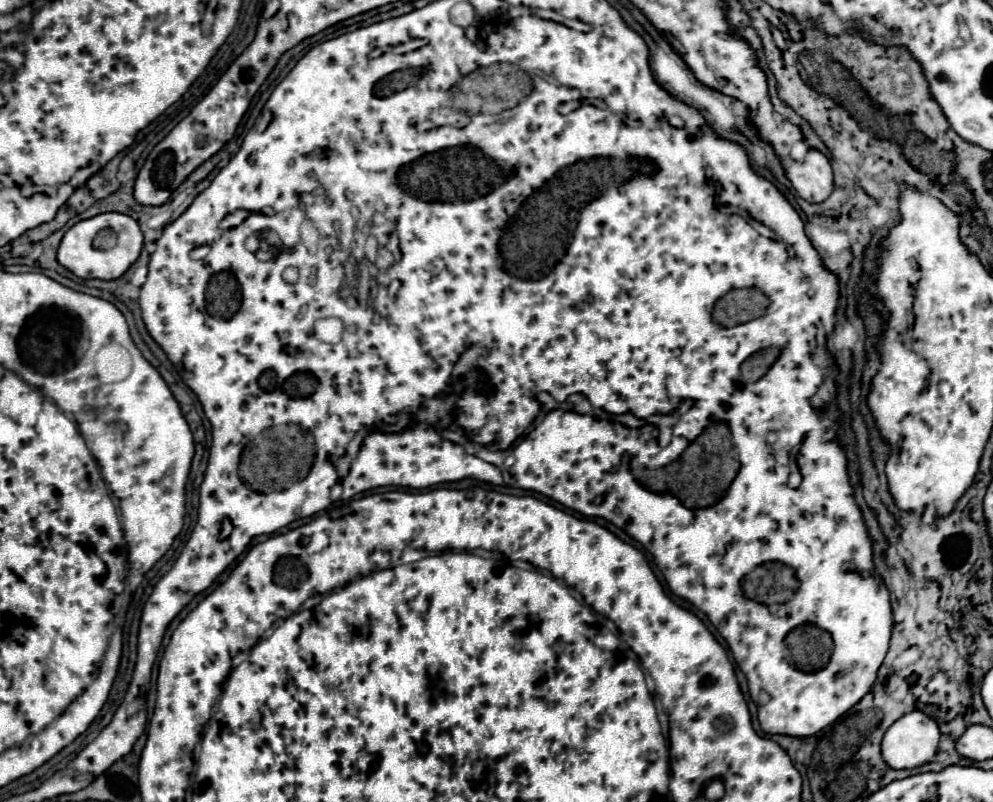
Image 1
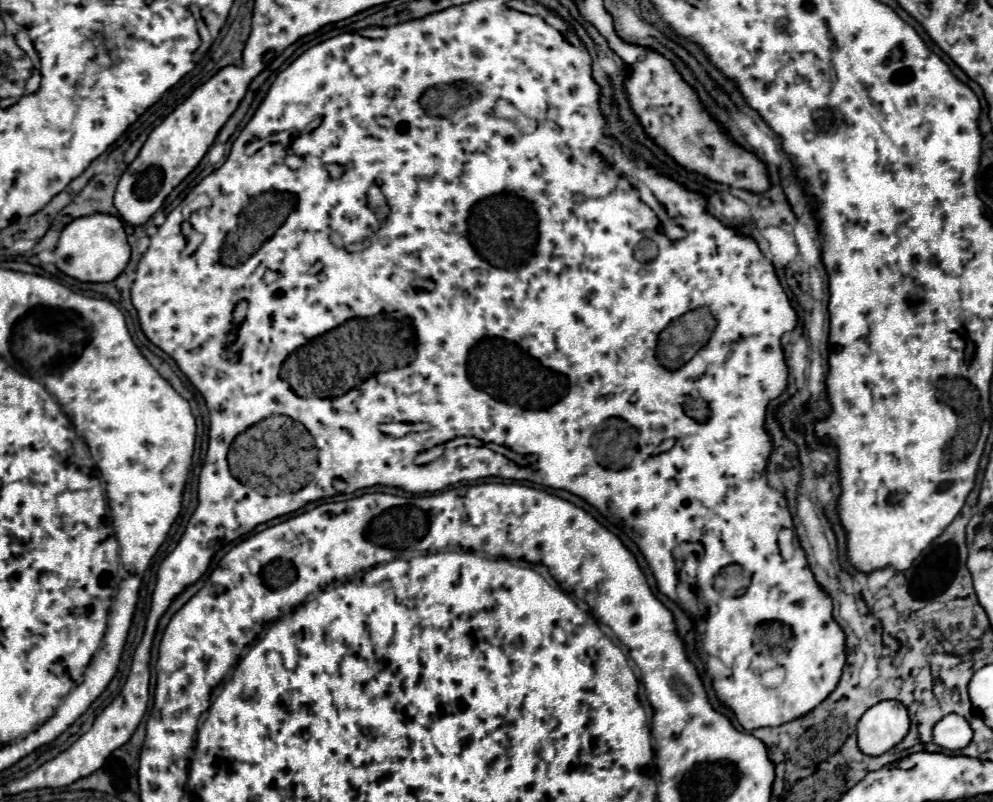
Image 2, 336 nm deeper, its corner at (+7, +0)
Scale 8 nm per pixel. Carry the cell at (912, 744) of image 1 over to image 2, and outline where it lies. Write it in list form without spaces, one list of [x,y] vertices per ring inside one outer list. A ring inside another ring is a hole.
[[[880,701],[858,721],[858,747],[866,755],[882,755],[906,737],[910,729],[908,711],[900,701]]]

